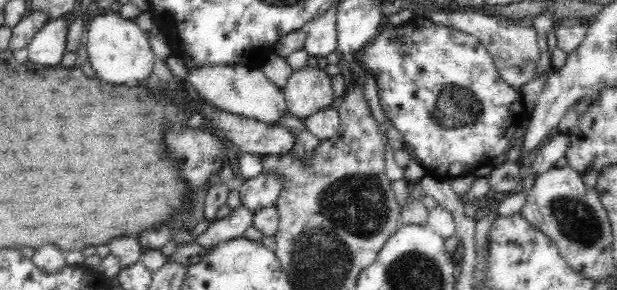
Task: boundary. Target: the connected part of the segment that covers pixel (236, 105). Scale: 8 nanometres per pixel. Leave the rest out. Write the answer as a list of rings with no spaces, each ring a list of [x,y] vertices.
[[[205,65],[195,67],[187,75],[187,81],[199,96],[230,114],[254,118],[268,125],[276,125],[280,114],[286,110],[283,91],[270,82],[260,67],[246,65]]]

